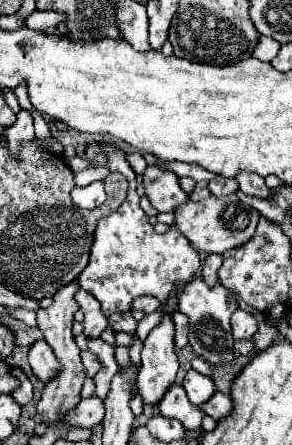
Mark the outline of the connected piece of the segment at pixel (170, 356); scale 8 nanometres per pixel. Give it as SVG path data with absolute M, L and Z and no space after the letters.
M169 312L151 330L141 350L141 368L137 376L137 392L143 404L157 406L169 386L175 382L177 356L175 356L175 326Z

